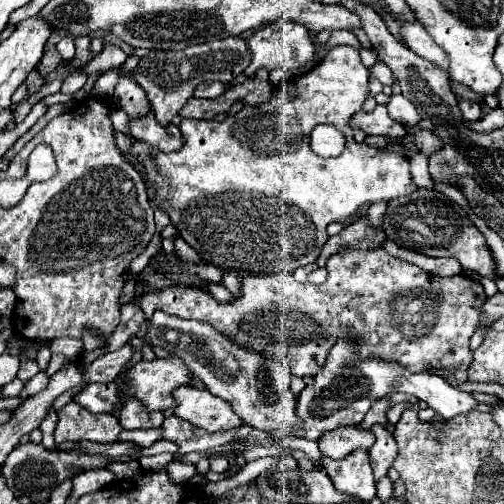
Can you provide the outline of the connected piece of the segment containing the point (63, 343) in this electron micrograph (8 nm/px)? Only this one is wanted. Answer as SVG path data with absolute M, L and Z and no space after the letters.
M63 336L63 338L57 338L57 340L51 340L49 342L49 350L53 354L65 354L73 360L77 360L79 352L83 352L83 344L79 338L69 338L69 336Z

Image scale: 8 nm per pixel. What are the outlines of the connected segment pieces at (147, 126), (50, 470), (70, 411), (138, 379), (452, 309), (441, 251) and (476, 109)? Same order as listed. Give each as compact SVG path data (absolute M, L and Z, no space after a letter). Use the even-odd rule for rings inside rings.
M149 110L145 116L129 118L129 132L133 138L145 140L161 152L173 152L183 146L183 136L181 136L179 128L175 124L161 126L157 122L153 110Z
M31 441L21 444L19 443L7 456L5 464L3 464L3 476L5 476L5 484L9 486L9 490L15 496L27 496L31 498L31 502L43 502L51 496L51 492L67 478L73 478L75 474L87 472L87 470L99 470L99 468L107 468L107 464L111 462L129 462L133 458L137 458L139 452L131 452L131 454L123 454L117 458L111 458L107 454L85 454L85 452L57 452L57 450L47 450L41 443L36 444ZM91 458L109 458L109 460L91 460Z
M69 402L59 410L55 442L91 440L105 444L115 442L121 430L123 428L115 414L93 414L77 402Z
M177 356L155 358L151 362L141 360L127 372L127 384L117 380L123 400L127 396L135 396L151 410L167 410L175 408L173 388L191 386L193 374Z
M345 248L331 256L325 266L327 280L323 284L297 282L291 274L269 274L269 276L247 276L243 278L243 296L235 298L231 304L219 304L211 294L197 292L197 288L165 288L165 290L145 290L135 302L141 306L145 320L153 318L155 310L163 310L177 318L193 318L211 324L233 342L253 348L253 352L273 356L275 360L285 360L293 370L293 376L305 378L315 376L325 362L329 348L341 336L351 336L359 340L361 356L377 356L389 362L399 362L409 372L421 372L429 368L449 368L467 370L473 352L469 350L469 340L479 324L481 306L487 300L481 282L467 278L465 274L439 278L415 264L407 264L389 256L383 248L375 250L353 250Z
M419 188L409 196L401 196L389 202L383 228L389 240L397 240L403 248L409 248L413 252L423 252L427 256L435 258L455 258L461 262L463 270L475 270L483 278L499 280L501 274L497 272L497 264L491 256L491 250L485 242L485 236L479 232L479 228L471 222L469 214L459 206L443 196L437 190Z
M461 100L459 108L463 112L463 118L467 118L471 122L475 122L475 120L481 118L481 106L475 100Z

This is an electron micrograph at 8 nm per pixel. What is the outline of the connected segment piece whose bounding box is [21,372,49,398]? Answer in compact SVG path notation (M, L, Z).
M39 372L37 376L33 376L33 378L25 384L25 388L23 388L23 392L21 392L21 398L25 398L25 396L33 396L33 394L39 394L47 384L49 384L49 376L43 374L43 372Z

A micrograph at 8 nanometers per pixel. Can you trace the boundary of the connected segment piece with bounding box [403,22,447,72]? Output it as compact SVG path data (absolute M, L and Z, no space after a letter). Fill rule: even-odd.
M419 22L405 24L405 28L403 28L403 38L405 38L405 44L407 44L417 56L435 62L437 66L441 66L441 68L447 72L447 56L445 56L443 48L435 44L435 40L427 34L427 30L425 30Z

